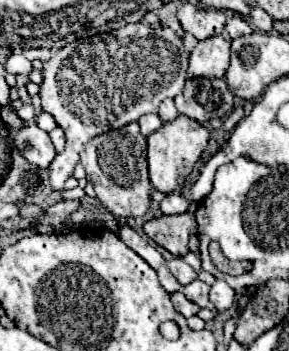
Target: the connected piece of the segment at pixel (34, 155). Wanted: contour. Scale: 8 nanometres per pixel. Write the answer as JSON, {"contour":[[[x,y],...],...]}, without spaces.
{"contour":[[[38,125],[22,127],[20,133],[16,135],[16,143],[20,145],[18,149],[22,151],[22,155],[30,163],[38,165],[40,169],[46,169],[52,163],[52,159],[56,157],[56,151],[54,151],[54,145],[50,141],[50,135],[46,131],[42,131]]]}

